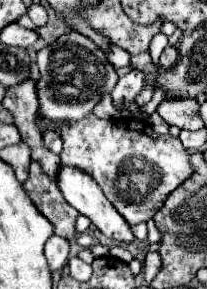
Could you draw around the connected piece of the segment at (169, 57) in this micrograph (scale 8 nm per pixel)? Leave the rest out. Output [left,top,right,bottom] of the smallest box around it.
[159,47,179,69]

